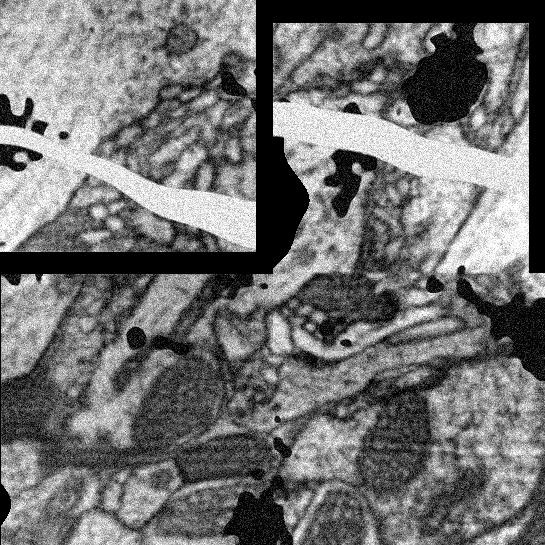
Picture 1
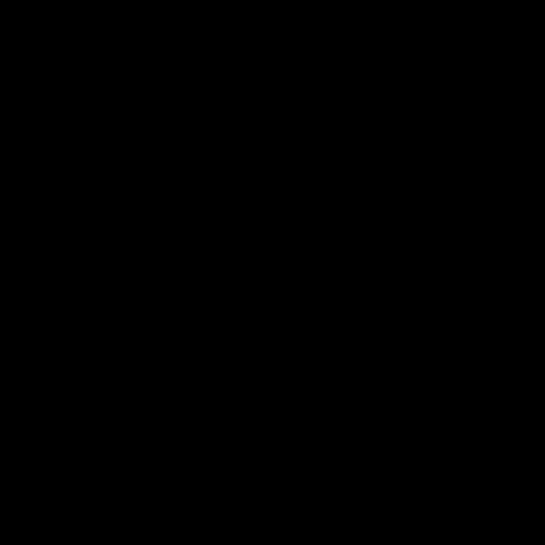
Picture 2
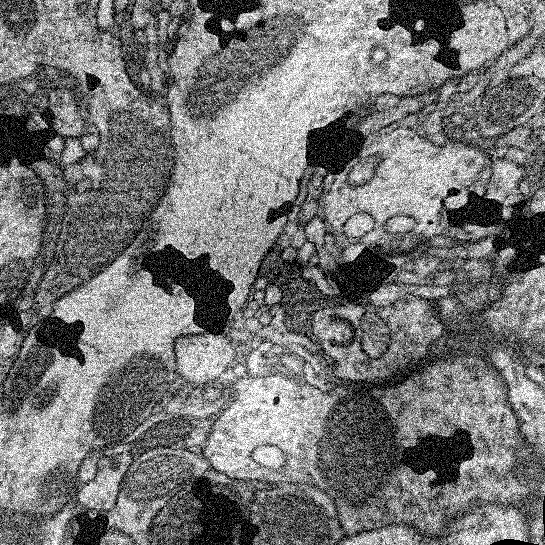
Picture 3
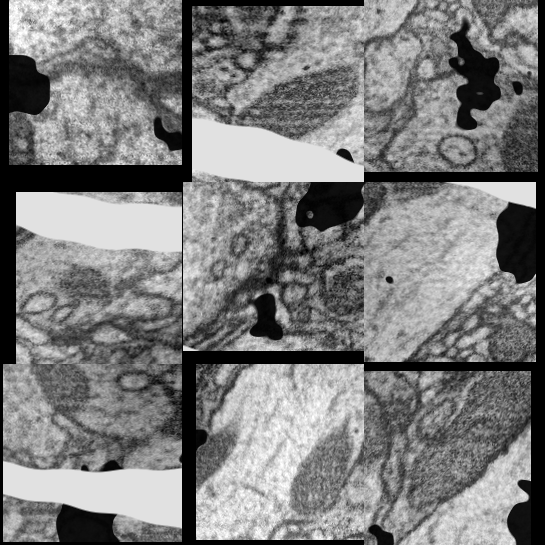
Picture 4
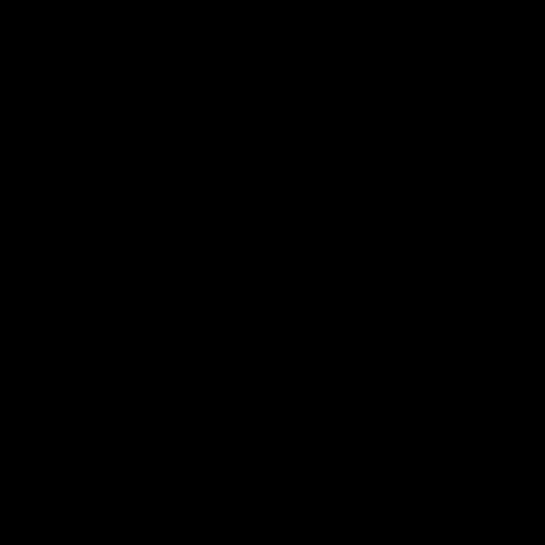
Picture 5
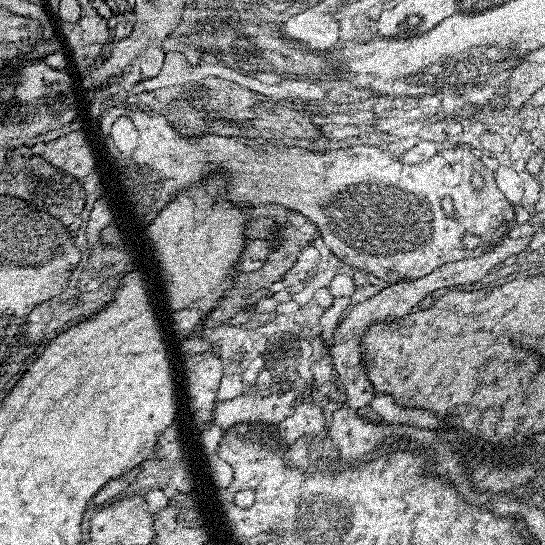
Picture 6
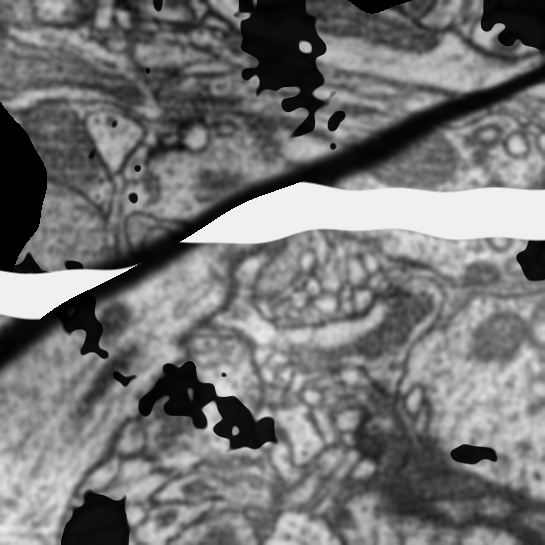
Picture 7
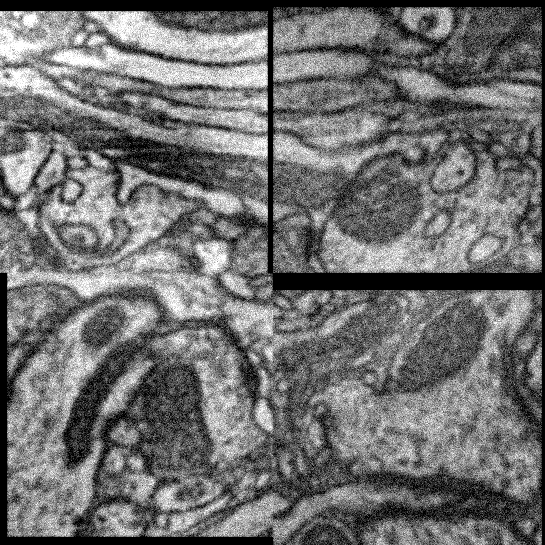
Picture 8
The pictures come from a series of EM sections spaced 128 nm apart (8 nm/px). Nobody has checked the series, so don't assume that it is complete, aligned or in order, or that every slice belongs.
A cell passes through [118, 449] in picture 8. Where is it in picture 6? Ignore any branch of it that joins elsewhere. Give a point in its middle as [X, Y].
[116, 486]

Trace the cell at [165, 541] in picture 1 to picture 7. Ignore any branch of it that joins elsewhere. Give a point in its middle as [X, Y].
[165, 522]

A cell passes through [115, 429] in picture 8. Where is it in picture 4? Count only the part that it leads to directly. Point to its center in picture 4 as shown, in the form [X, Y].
[359, 492]

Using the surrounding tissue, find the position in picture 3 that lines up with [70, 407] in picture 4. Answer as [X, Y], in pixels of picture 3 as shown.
[29, 39]

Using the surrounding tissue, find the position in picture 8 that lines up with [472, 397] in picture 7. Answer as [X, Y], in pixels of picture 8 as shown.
[433, 386]

